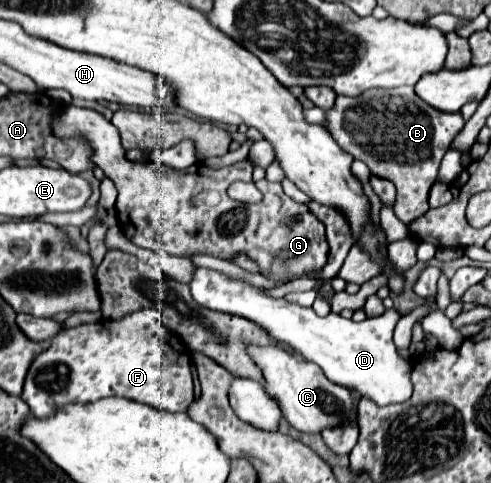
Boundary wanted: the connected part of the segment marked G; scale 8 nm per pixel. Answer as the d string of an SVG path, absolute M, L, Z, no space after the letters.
M64 106L52 120L52 132L56 138L82 138L92 154L90 160L98 164L108 178L114 180L118 188L118 222L124 236L140 246L140 248L162 248L168 254L178 254L192 258L194 254L210 254L222 260L232 260L238 254L246 254L250 260L256 262L258 272L274 282L290 282L302 276L308 276L314 270L322 270L328 258L328 244L324 236L324 224L308 210L306 204L298 204L282 192L280 184L260 180L260 192L264 200L260 204L240 204L228 198L226 188L236 180L250 180L252 182L252 166L248 160L236 162L232 166L210 170L204 164L194 164L186 170L174 170L164 164L154 162L130 162L124 158L124 148L120 146L120 134L112 122L108 122L102 114L88 108L78 106Z

